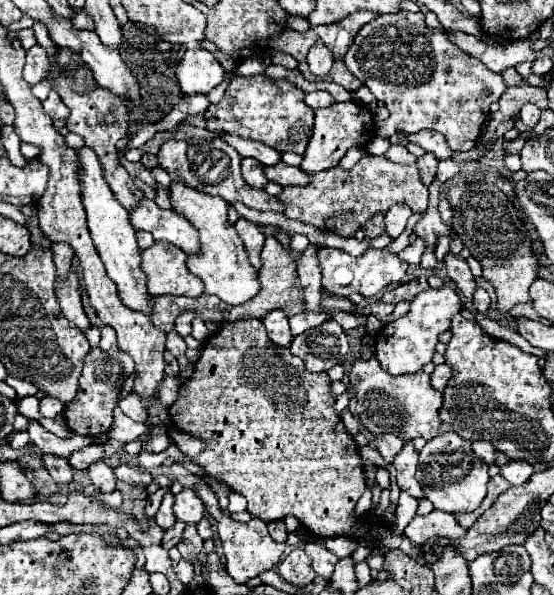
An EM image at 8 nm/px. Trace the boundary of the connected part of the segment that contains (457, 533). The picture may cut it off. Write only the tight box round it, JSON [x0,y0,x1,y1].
[405,510,465,546]

